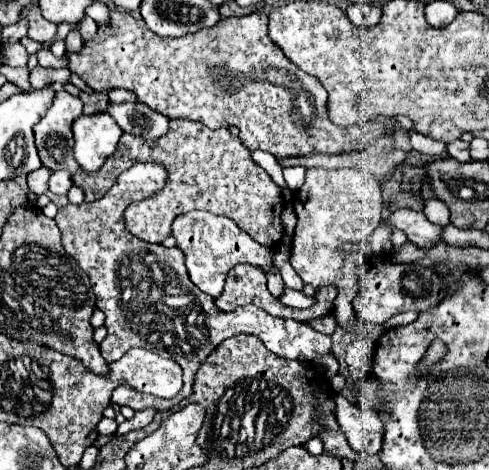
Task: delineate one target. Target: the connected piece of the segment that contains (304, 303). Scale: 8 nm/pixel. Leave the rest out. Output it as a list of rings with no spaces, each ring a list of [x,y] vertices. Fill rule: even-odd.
[[[284,287],[280,301],[282,301],[284,305],[298,307],[298,309],[304,309],[304,307],[310,307],[310,305],[314,305],[314,303],[316,303],[316,297],[304,295],[304,291],[296,291],[296,289],[288,289],[288,287]]]

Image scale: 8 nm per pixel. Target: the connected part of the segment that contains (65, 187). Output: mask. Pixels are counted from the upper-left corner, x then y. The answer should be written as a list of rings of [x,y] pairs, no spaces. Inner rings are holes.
[[[56,171],[56,173],[52,173],[48,185],[50,185],[50,191],[52,191],[52,193],[56,193],[56,195],[66,195],[66,193],[70,191],[70,187],[72,187],[70,173],[68,173],[68,171]]]

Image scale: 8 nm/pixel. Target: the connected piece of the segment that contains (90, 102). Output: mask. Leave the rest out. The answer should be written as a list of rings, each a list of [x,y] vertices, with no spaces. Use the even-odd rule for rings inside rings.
[[[80,93],[80,99],[84,103],[84,115],[96,115],[108,111],[108,95],[102,93]]]

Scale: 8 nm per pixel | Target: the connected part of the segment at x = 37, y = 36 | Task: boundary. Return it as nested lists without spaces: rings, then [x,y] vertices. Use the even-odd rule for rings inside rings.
[[[34,7],[34,9],[30,11],[30,15],[28,15],[28,25],[30,25],[28,37],[34,39],[34,41],[40,41],[40,43],[50,41],[50,39],[54,37],[54,33],[56,33],[56,25],[52,25],[50,21],[46,21],[46,19],[42,17],[40,9],[36,9],[36,7]]]

